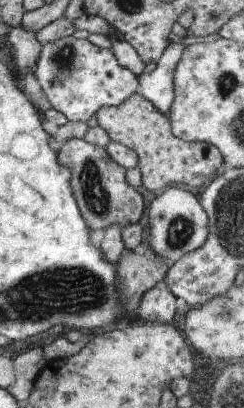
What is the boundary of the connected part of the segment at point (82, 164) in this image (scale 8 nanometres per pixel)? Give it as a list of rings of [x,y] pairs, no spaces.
[[[70,138],[58,151],[58,163],[64,163],[64,167],[72,173],[72,193],[76,199],[76,205],[80,209],[80,215],[84,215],[84,221],[88,223],[88,231],[100,231],[110,226],[122,229],[127,225],[136,224],[144,211],[142,196],[124,180],[125,169],[116,165],[112,158],[104,151],[104,148],[91,144],[82,138]]]

